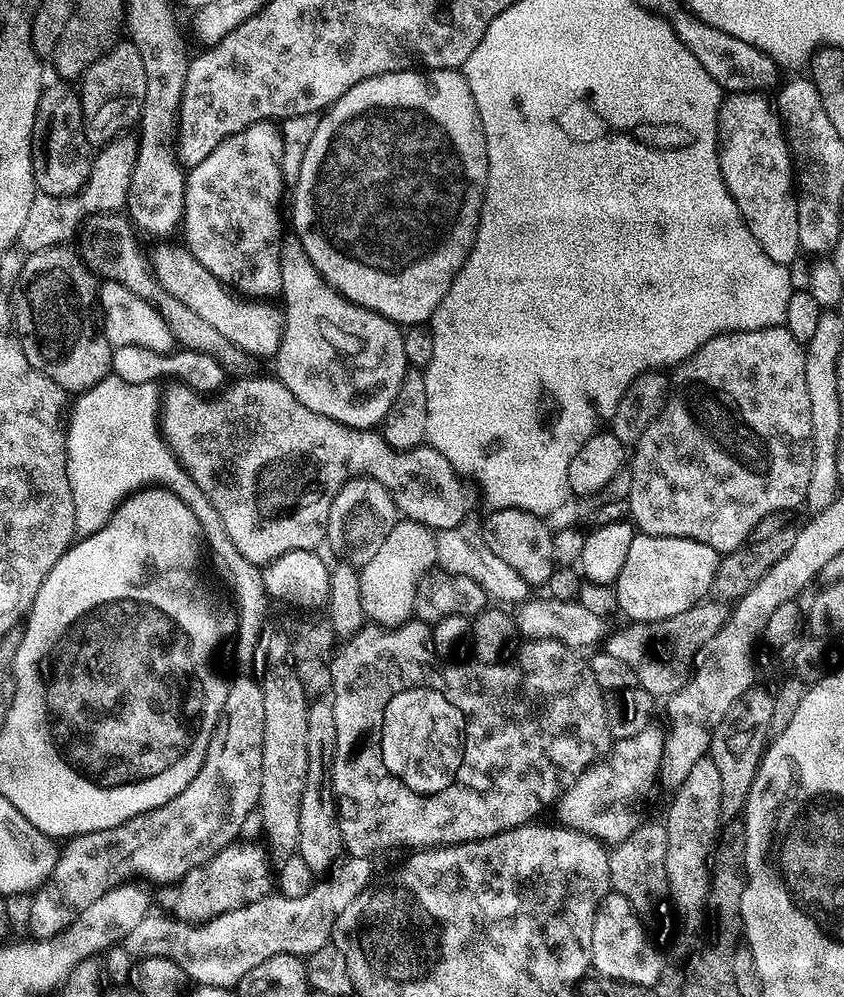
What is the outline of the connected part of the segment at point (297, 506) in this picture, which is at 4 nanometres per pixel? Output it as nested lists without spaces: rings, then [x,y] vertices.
[[[278,378],[258,379],[233,379],[232,385],[229,383],[227,387],[215,394],[205,394],[203,391],[197,391],[191,385],[181,382],[169,383],[172,385],[168,389],[166,387],[163,389],[162,403],[158,413],[160,431],[168,444],[168,449],[176,455],[176,459],[190,474],[190,478],[194,478],[194,482],[198,482],[198,486],[204,491],[206,498],[210,498],[214,510],[218,510],[218,518],[222,518],[222,526],[226,526],[226,534],[230,538],[230,542],[234,542],[234,546],[238,546],[238,554],[245,556],[250,563],[265,566],[288,551],[319,549],[319,544],[322,544],[322,521],[327,517],[338,490],[348,479],[358,476],[368,476],[371,480],[380,483],[392,495],[392,500],[396,503],[397,513],[401,517],[424,524],[433,530],[456,528],[465,523],[467,516],[464,515],[468,512],[468,492],[464,489],[465,481],[452,469],[450,462],[446,462],[446,458],[442,458],[442,454],[438,454],[438,450],[434,450],[431,446],[407,450],[392,448],[379,431],[371,428],[351,428],[342,422],[334,422],[334,418],[326,418],[322,414],[302,406],[302,402],[298,402],[298,398],[294,398],[294,394],[290,394],[290,390]]]

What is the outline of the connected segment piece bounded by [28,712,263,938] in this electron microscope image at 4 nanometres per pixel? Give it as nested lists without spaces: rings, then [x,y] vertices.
[[[228,712],[228,720],[217,722],[208,743],[206,758],[198,774],[192,779],[190,786],[182,790],[182,794],[170,798],[170,802],[160,808],[138,814],[125,824],[119,824],[110,830],[94,830],[71,837],[65,843],[68,845],[59,849],[52,872],[31,893],[28,932],[36,938],[56,936],[66,931],[70,922],[74,922],[74,918],[78,918],[78,914],[86,910],[90,902],[98,902],[102,894],[114,890],[119,884],[153,880],[156,884],[171,885],[179,882],[190,870],[214,859],[222,849],[239,837],[246,814],[257,811],[262,790],[262,750],[263,726],[260,720],[240,720],[240,712]]]

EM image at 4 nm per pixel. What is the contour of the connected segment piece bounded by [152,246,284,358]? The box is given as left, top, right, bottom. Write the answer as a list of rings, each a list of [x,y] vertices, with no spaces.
[[[162,246],[152,258],[152,272],[160,288],[177,298],[184,306],[189,306],[194,314],[201,315],[213,323],[219,332],[230,338],[236,346],[252,355],[263,358],[275,357],[280,349],[284,333],[284,313],[275,303],[265,302],[260,298],[245,298],[229,290],[220,283],[220,279],[208,270],[197,259],[194,259],[187,247],[174,248]]]

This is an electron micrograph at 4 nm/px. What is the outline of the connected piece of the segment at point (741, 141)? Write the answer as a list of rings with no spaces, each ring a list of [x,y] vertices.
[[[763,91],[734,92],[723,97],[718,117],[718,147],[720,150],[720,169],[726,182],[726,190],[734,198],[738,210],[744,219],[744,225],[758,238],[758,246],[770,254],[770,258],[779,264],[790,265],[801,255],[798,242],[797,193],[794,191],[794,165],[792,153],[788,151],[788,142],[784,125],[777,109],[767,100]]]

